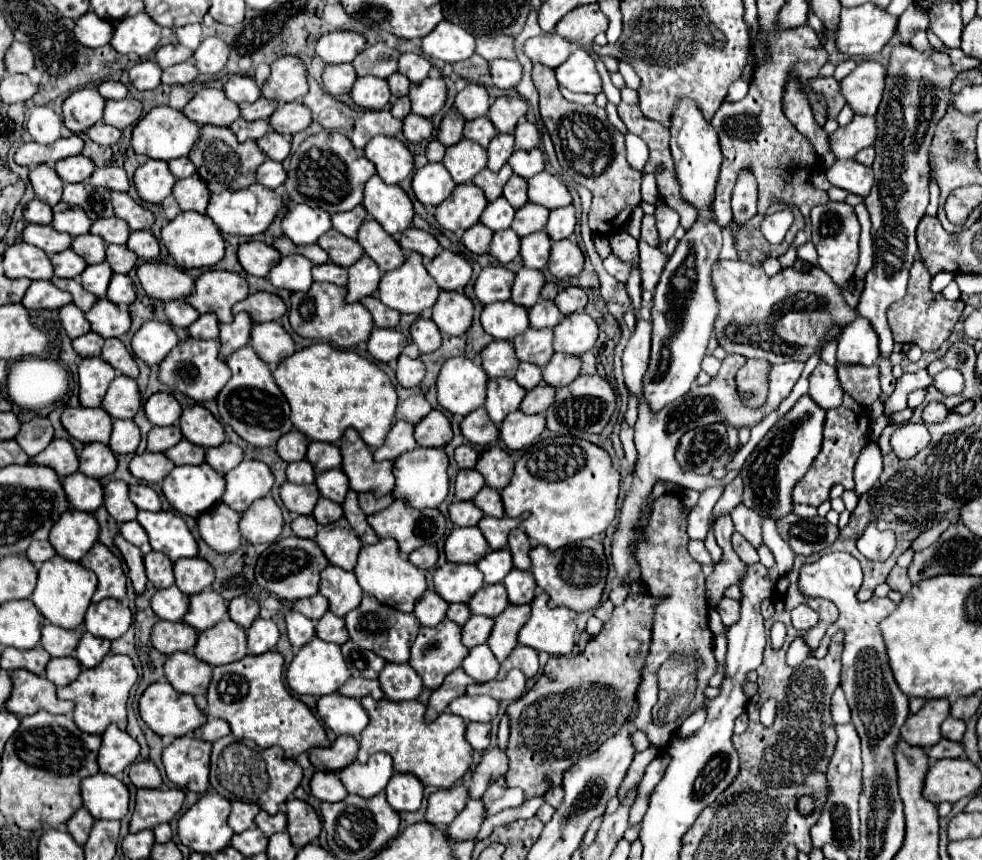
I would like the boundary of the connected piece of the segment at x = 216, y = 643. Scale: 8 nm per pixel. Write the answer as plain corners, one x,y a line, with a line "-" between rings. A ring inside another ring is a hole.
225,618
213,628
199,632
199,640
193,652
199,660
211,666
221,666
241,660
247,654
245,630
237,626
233,620

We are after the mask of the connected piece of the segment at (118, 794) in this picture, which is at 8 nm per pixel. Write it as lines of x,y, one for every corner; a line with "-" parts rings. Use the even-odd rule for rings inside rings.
95,774
81,782
83,806
91,812
93,818
121,820
127,814
129,790
127,786
109,774

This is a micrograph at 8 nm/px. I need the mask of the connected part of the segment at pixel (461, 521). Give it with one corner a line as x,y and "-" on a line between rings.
455,500
449,506
449,516
455,526
477,526
483,518
483,510
477,508
473,502
459,502

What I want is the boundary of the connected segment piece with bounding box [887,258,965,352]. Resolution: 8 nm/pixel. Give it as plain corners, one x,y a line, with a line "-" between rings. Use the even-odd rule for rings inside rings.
921,258
913,262
911,276
909,276
909,288
903,300
897,300
887,308
887,320
893,332
895,342
913,342
921,350
937,350
951,334
953,326
959,322
961,312
965,308
963,300
947,300
945,296
933,292
931,288
931,274

